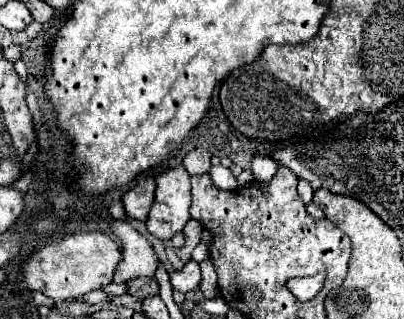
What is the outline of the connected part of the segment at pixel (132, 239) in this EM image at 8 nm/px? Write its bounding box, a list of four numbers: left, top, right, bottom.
[113,221,159,283]

